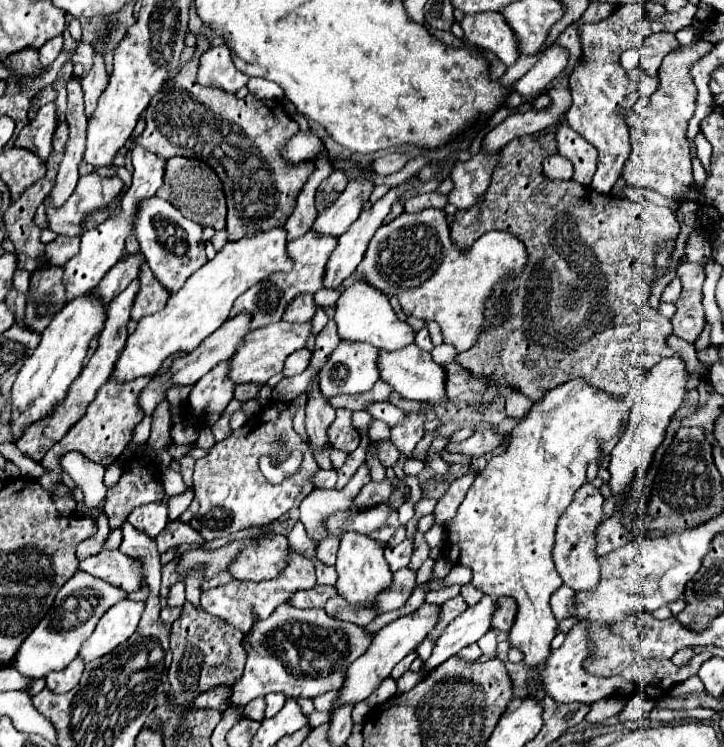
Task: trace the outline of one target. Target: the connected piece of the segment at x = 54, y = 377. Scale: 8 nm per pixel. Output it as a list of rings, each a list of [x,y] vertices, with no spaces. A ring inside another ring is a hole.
[[[86,294],[86,298],[72,300],[72,304],[66,304],[48,324],[48,328],[40,334],[42,340],[34,354],[24,362],[20,368],[10,396],[10,432],[12,442],[20,440],[24,430],[32,426],[34,422],[40,422],[54,414],[56,406],[66,398],[68,388],[78,378],[82,370],[82,360],[88,352],[88,342],[100,334],[104,326],[104,306],[100,306],[100,300],[92,294]]]

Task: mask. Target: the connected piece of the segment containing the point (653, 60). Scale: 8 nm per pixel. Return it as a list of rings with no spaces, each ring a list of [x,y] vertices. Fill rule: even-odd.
[[[658,32],[658,34],[652,34],[650,38],[646,38],[644,44],[640,46],[642,70],[650,76],[656,76],[664,56],[670,54],[672,48],[676,48],[676,44],[678,44],[678,40],[670,32]]]

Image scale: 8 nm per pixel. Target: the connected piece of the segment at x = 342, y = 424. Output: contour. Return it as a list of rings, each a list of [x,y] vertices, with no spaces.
[[[338,410],[336,412],[336,422],[332,424],[332,430],[328,432],[330,436],[330,444],[346,454],[352,454],[358,444],[360,444],[360,434],[358,430],[352,426],[352,420],[350,420],[352,414],[348,414],[348,410]]]

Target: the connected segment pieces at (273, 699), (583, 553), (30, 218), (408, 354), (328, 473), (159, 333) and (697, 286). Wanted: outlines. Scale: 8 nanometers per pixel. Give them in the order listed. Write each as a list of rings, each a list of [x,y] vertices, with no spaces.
[[[268,694],[268,696],[264,696],[264,698],[266,698],[266,702],[268,702],[268,708],[266,708],[266,716],[264,716],[264,718],[276,716],[276,712],[280,712],[282,706],[284,706],[284,702],[286,702],[286,696],[284,696],[284,694]]]
[[[586,482],[576,490],[574,500],[570,506],[564,510],[564,514],[558,520],[558,530],[556,530],[556,544],[552,550],[552,558],[556,564],[556,572],[560,574],[562,582],[572,588],[572,590],[594,590],[596,580],[598,580],[598,558],[592,556],[592,546],[594,546],[594,530],[598,528],[602,520],[602,492],[600,488],[592,486]]]
[[[58,118],[58,126],[56,126],[56,132],[54,132],[54,138],[52,138],[52,154],[50,154],[50,158],[48,158],[48,162],[46,162],[46,174],[44,174],[36,184],[32,184],[26,194],[22,194],[18,200],[14,200],[14,202],[8,206],[8,210],[4,212],[4,216],[2,216],[6,234],[8,234],[10,242],[12,242],[14,248],[16,248],[18,268],[28,270],[28,272],[32,272],[32,266],[36,266],[36,254],[40,254],[40,250],[46,248],[46,246],[40,242],[42,228],[36,226],[34,214],[36,214],[38,206],[44,202],[48,190],[52,188],[52,182],[56,180],[56,166],[60,164],[60,154],[64,154],[64,142],[66,142],[66,138],[68,138],[68,124],[66,124],[62,118]]]
[[[408,344],[400,350],[388,352],[388,350],[380,350],[378,352],[378,370],[380,370],[380,378],[390,384],[400,396],[410,398],[410,400],[418,400],[418,402],[444,402],[446,400],[446,372],[440,364],[436,364],[432,360],[432,356],[424,350],[420,350],[416,344]]]
[[[318,470],[312,476],[312,482],[316,488],[334,488],[336,480],[338,480],[338,474],[334,470]]]
[[[284,228],[256,234],[256,238],[242,238],[240,242],[228,242],[214,260],[194,272],[186,284],[174,296],[170,296],[162,312],[140,318],[136,330],[128,336],[126,346],[114,364],[110,380],[130,382],[140,376],[154,376],[166,358],[180,352],[192,352],[204,338],[226,322],[234,300],[244,294],[244,290],[264,280],[266,274],[276,270],[292,270],[288,254],[284,254],[284,244]]]
[[[684,261],[677,267],[677,277],[682,280],[682,294],[676,300],[676,314],[672,318],[674,334],[686,342],[696,342],[704,330],[704,308],[702,308],[702,284],[704,267]]]

